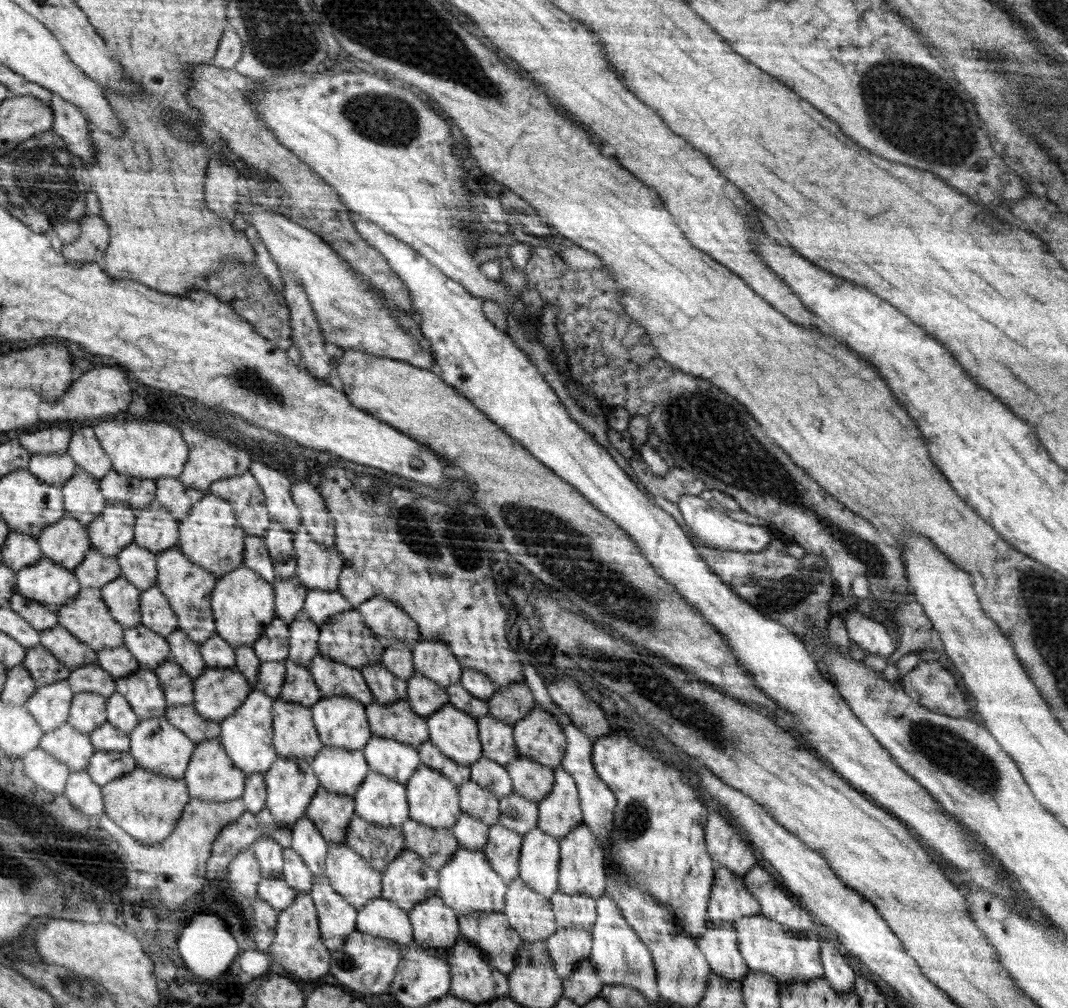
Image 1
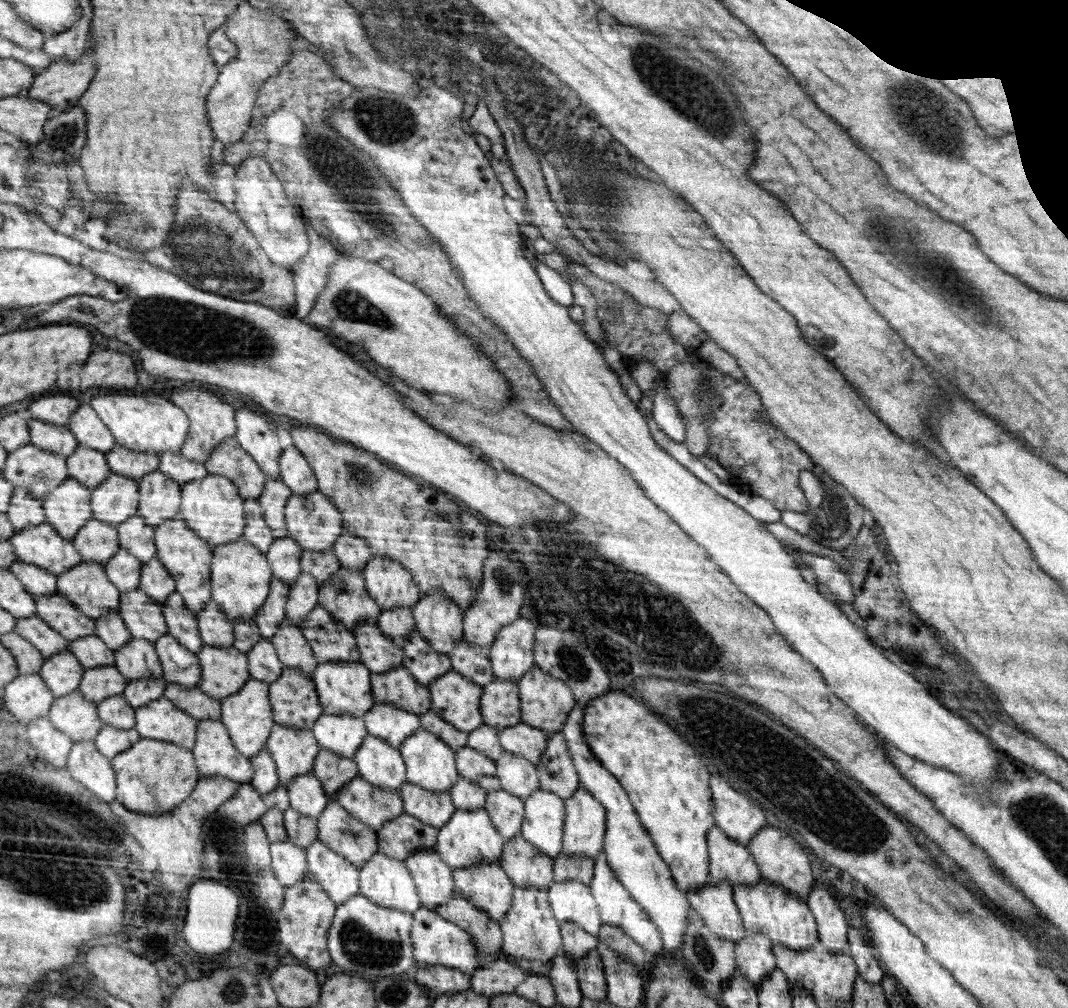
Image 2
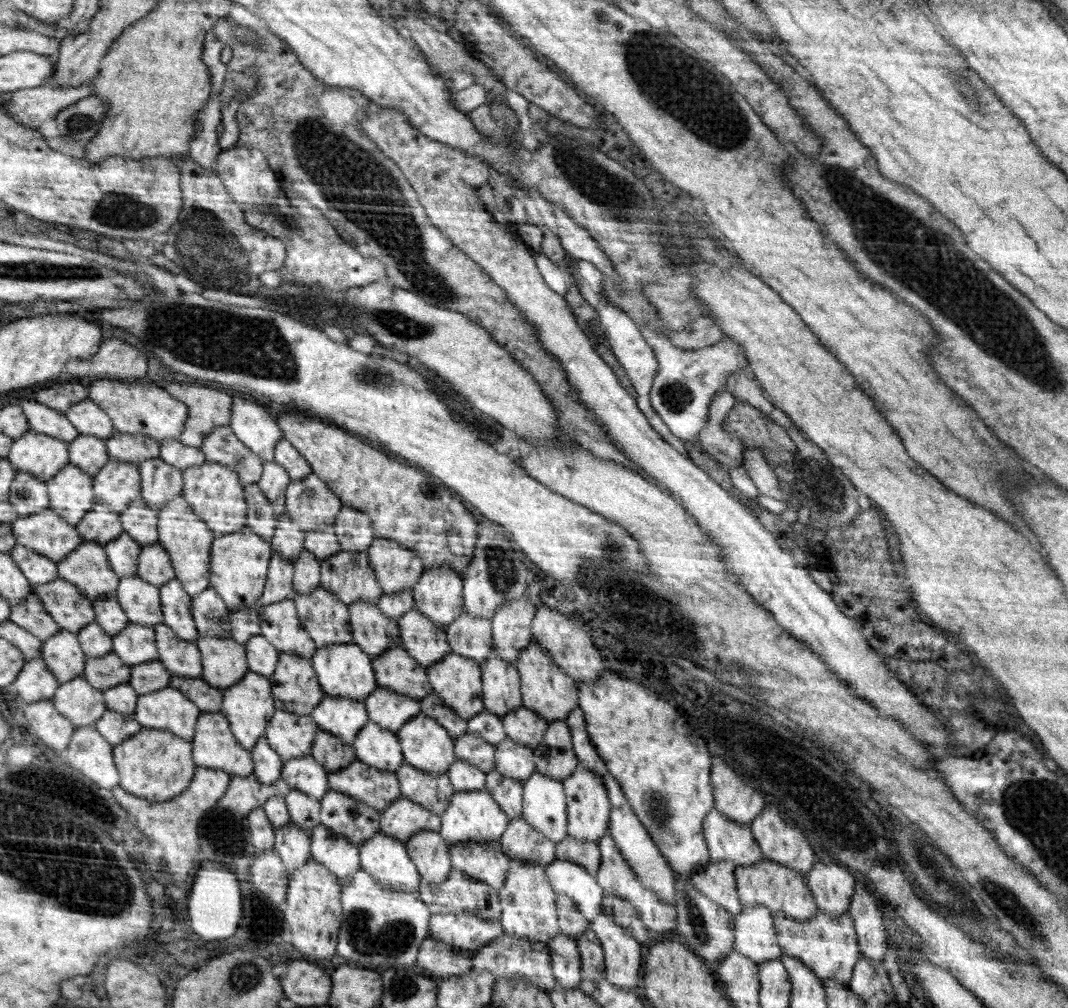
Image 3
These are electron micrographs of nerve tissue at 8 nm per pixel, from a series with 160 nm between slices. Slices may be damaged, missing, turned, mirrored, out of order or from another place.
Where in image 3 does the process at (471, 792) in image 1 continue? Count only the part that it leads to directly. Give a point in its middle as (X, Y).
(481, 754)

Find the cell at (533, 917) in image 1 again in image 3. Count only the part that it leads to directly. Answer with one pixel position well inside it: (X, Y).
(521, 842)

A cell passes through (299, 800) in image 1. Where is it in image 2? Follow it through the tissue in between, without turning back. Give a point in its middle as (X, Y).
(295, 750)

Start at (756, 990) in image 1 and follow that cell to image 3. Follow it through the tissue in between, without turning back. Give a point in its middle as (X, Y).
(755, 938)

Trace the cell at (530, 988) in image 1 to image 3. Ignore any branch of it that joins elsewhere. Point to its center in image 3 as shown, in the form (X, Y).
(530, 911)

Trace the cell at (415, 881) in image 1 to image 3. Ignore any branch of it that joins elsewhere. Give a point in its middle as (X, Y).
(400, 822)

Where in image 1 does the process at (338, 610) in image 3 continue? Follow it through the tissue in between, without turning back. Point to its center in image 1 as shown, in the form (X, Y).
(335, 679)

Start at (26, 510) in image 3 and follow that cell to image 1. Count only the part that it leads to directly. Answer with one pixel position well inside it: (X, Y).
(21, 550)

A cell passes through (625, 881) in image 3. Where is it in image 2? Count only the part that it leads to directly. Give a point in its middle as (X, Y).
(616, 906)

